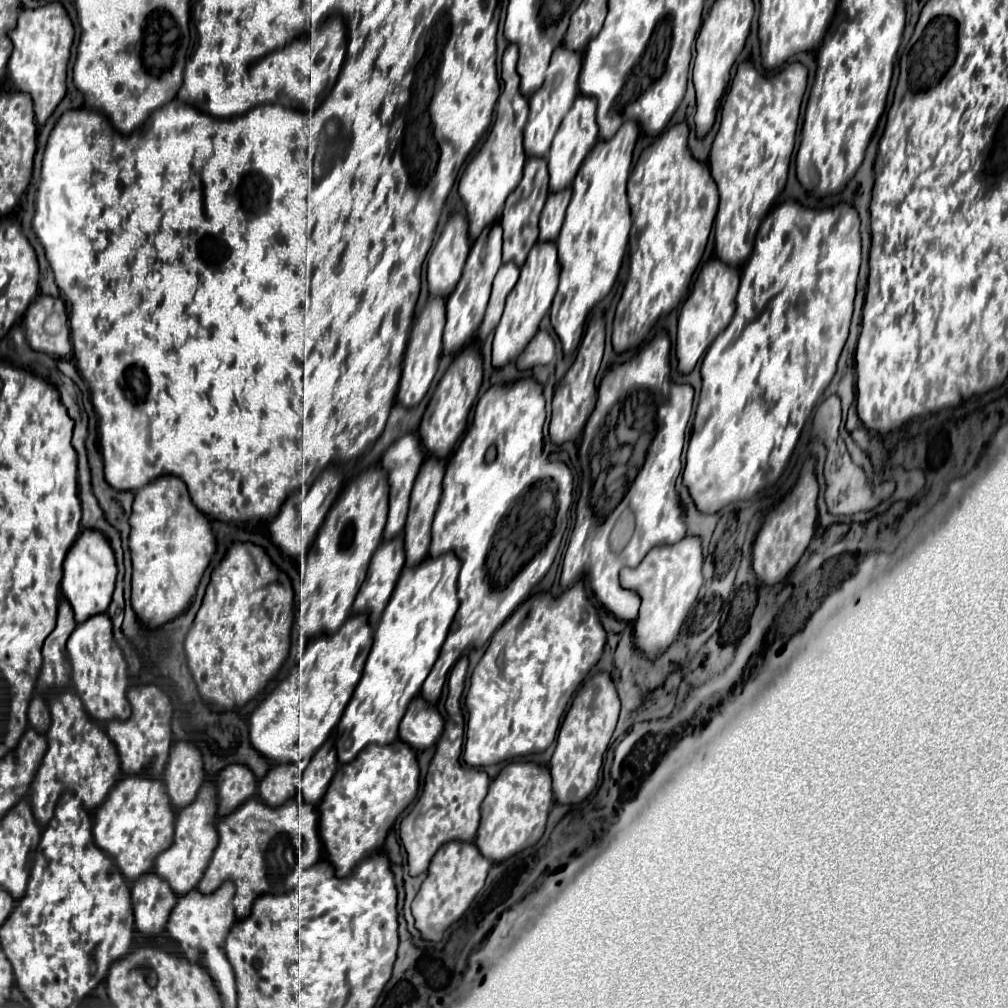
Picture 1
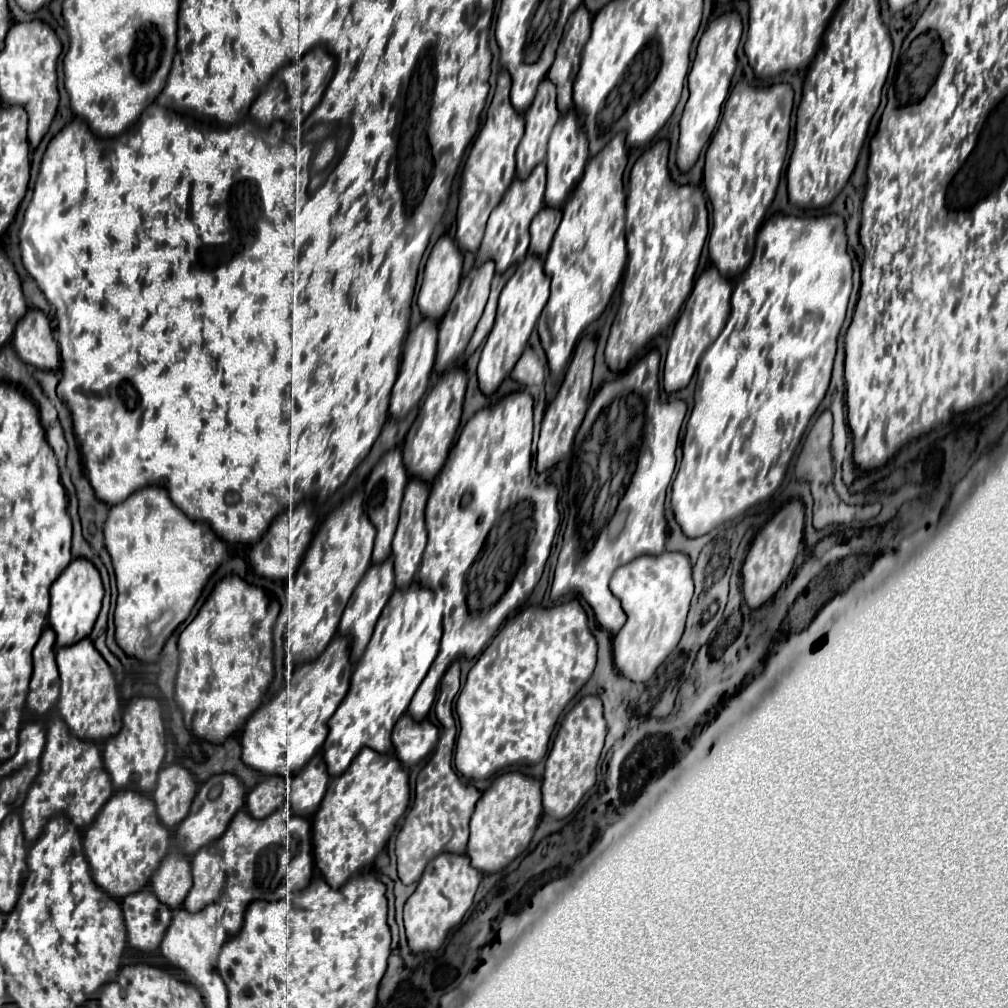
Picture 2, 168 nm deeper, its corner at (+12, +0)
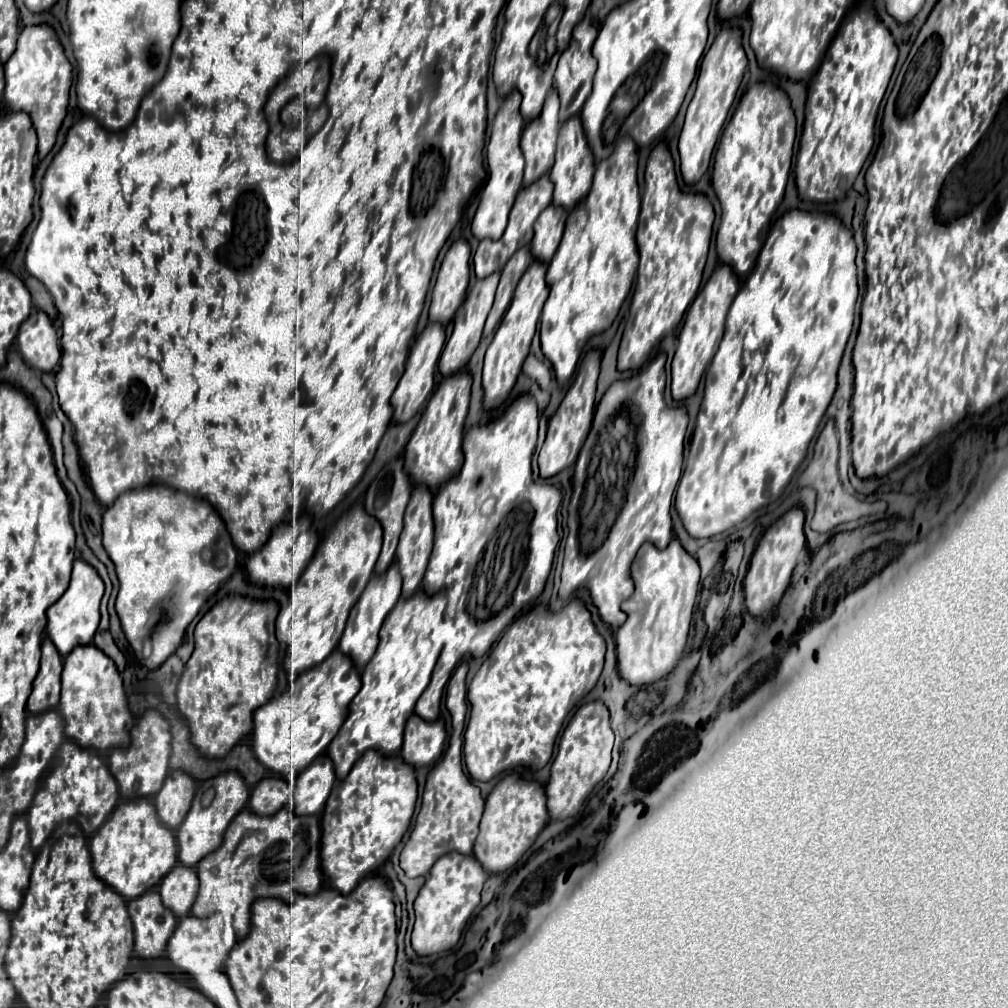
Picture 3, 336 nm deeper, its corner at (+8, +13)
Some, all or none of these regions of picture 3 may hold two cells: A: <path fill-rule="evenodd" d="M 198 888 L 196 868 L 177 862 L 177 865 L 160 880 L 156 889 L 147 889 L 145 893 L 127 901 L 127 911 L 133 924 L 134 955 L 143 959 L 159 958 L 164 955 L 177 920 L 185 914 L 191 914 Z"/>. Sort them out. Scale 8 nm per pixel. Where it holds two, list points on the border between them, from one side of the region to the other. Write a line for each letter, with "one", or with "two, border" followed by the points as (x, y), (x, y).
A: two, border (157, 889), (162, 902), (178, 918)

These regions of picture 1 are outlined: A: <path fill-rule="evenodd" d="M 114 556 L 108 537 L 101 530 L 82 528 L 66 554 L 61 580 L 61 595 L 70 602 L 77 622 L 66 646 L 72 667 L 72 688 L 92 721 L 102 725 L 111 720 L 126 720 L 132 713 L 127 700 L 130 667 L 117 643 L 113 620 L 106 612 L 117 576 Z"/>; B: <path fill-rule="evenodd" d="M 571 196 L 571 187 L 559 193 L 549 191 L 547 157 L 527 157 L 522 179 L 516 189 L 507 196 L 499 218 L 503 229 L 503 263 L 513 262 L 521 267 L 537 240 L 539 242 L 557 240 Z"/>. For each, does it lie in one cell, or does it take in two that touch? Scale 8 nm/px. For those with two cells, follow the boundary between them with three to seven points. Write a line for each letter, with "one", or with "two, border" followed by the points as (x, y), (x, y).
A: two, border (105, 612), (94, 613), (77, 623)
B: two, border (550, 192), (546, 196), (546, 200), (539, 213), (538, 239)

